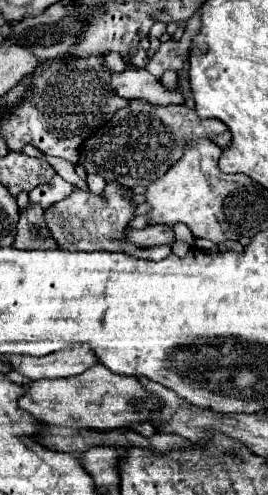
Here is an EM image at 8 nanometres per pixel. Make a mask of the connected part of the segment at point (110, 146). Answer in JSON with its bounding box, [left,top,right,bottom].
[80,100,232,188]

